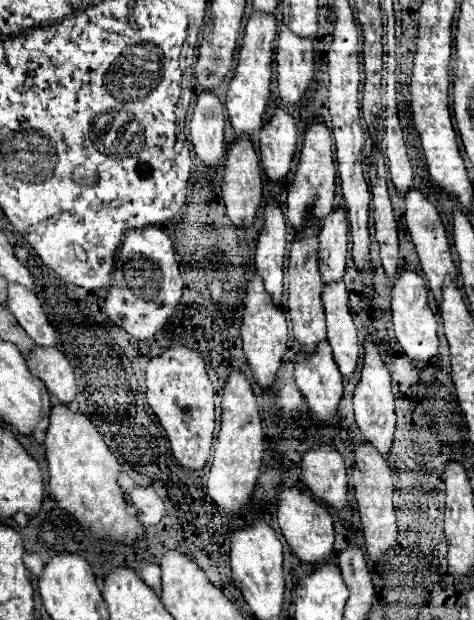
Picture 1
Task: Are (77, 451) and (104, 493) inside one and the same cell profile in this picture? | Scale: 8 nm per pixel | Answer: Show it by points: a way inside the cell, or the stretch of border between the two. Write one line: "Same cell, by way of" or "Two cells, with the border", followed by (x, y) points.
Same cell, by way of (89, 471)

